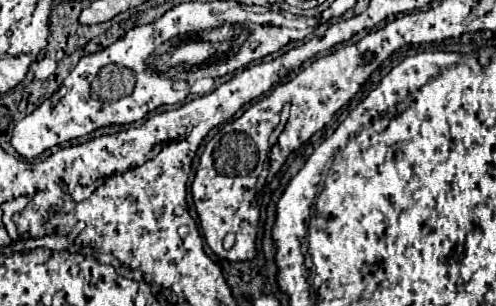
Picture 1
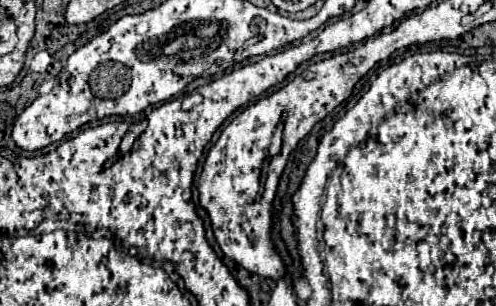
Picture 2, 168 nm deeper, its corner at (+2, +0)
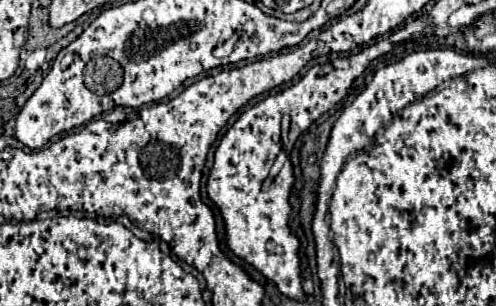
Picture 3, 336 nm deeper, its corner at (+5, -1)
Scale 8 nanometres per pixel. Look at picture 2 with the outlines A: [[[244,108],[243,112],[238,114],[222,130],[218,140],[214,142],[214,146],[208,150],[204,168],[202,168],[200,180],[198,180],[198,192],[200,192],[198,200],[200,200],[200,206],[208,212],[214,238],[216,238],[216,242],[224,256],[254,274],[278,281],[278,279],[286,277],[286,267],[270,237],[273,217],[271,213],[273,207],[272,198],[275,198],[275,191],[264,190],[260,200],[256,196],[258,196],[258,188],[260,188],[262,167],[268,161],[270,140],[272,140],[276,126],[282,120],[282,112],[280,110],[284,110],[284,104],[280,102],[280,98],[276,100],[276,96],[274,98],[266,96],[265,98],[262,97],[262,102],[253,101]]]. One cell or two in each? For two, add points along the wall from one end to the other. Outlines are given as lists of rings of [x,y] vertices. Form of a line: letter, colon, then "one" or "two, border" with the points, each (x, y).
A: one

